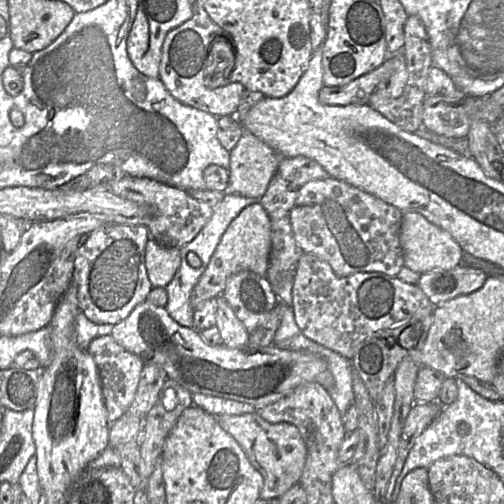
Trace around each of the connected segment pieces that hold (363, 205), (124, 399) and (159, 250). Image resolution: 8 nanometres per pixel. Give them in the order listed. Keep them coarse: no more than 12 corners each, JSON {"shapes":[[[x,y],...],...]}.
{"shapes":[[[330,177],[289,218],[338,277],[397,276],[403,212]],[[110,334],[86,350],[112,424],[133,402],[144,362]],[[150,237],[145,265],[152,287],[166,287],[180,267],[180,248]]]}

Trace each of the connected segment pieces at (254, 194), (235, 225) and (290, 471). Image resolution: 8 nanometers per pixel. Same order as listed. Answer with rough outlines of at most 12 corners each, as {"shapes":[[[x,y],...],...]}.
{"shapes":[[[245,131],[230,151],[226,192],[259,200],[279,155]],[[259,203],[229,224],[191,293],[196,308],[248,270],[266,276],[271,221]],[[257,412],[216,416],[264,480],[261,499],[299,484],[296,426]]]}

